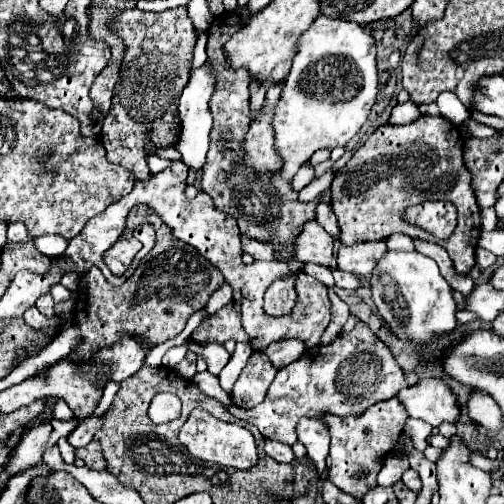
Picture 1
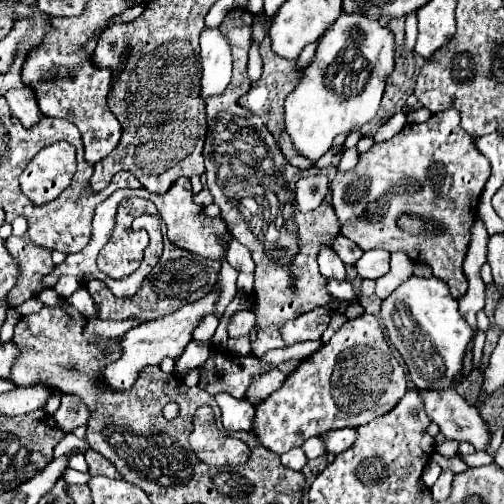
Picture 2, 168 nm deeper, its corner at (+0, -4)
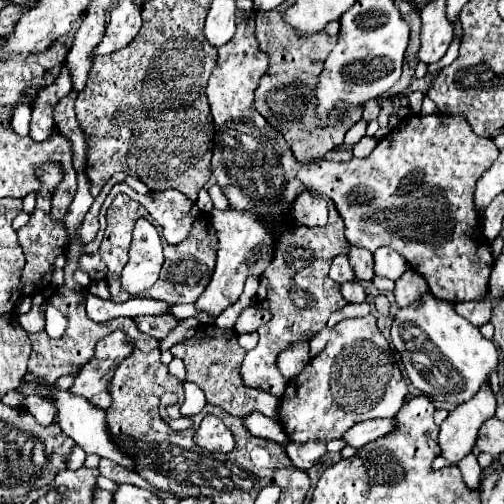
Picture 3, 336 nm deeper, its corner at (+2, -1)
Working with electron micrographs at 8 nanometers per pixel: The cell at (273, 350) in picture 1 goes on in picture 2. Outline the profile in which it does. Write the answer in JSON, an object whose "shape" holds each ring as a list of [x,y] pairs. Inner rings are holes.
{"shape":[[[234,8],[222,22],[234,58],[234,76],[228,88],[206,102],[206,178],[208,190],[214,196],[214,204],[220,206],[220,216],[228,222],[232,236],[252,252],[256,264],[254,270],[254,292],[256,292],[256,326],[250,332],[252,354],[262,356],[272,348],[284,348],[280,328],[284,322],[298,318],[300,314],[330,304],[334,310],[340,302],[326,292],[326,278],[322,278],[316,256],[326,242],[340,232],[338,218],[332,204],[326,200],[314,212],[302,214],[296,206],[296,182],[304,176],[314,174],[312,170],[298,170],[286,162],[278,150],[272,134],[258,116],[238,104],[240,96],[248,92],[250,80],[246,74],[248,48],[250,48],[250,26],[252,16],[246,10]]]}

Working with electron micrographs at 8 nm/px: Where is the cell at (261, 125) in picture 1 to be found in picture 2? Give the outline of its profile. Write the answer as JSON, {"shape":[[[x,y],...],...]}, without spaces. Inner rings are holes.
{"shape":[[[264,38],[264,42],[260,44],[260,54],[262,54],[262,60],[264,60],[264,72],[262,72],[262,78],[250,86],[248,94],[242,96],[242,106],[248,108],[252,114],[260,116],[262,122],[266,124],[266,128],[270,130],[270,134],[276,138],[278,142],[278,148],[282,150],[282,154],[286,156],[286,160],[296,166],[296,168],[310,168],[312,162],[306,160],[304,156],[300,156],[294,148],[292,148],[292,142],[290,138],[286,140],[286,132],[284,132],[284,100],[286,96],[294,90],[294,86],[298,84],[298,78],[300,78],[300,72],[296,70],[296,64],[290,62],[290,60],[284,60],[280,56],[276,56],[272,50],[270,50],[270,40]],[[280,126],[282,126],[282,134],[280,134]]]}

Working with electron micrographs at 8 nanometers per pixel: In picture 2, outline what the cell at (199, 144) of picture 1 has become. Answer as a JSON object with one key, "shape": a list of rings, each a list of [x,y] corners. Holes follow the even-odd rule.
{"shape":[[[204,28],[200,36],[200,64],[202,64],[202,78],[200,78],[200,100],[206,102],[210,96],[222,94],[232,78],[232,56],[228,40],[222,36],[220,30]]]}

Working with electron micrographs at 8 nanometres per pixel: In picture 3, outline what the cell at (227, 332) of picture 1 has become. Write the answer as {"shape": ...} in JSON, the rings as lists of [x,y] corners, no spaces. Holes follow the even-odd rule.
{"shape":[[[252,305],[252,307],[244,309],[242,315],[238,317],[238,321],[236,321],[236,331],[238,331],[238,333],[258,331],[258,327],[264,325],[264,323],[268,323],[270,317],[272,317],[272,315],[270,315],[266,309],[262,309],[262,307],[258,307],[258,305]]]}

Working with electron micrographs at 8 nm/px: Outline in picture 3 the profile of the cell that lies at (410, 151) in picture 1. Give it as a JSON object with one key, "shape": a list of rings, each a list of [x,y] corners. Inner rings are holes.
{"shape":[[[408,115],[406,119],[402,119],[402,123],[392,129],[392,133],[388,137],[384,137],[378,147],[364,159],[358,159],[358,157],[352,157],[350,161],[344,161],[344,163],[336,163],[336,161],[326,161],[326,159],[320,159],[320,161],[314,161],[314,163],[308,163],[304,165],[300,171],[298,171],[298,179],[312,191],[316,193],[322,193],[326,197],[330,197],[334,203],[336,203],[336,209],[338,213],[342,215],[344,223],[346,223],[346,239],[350,241],[350,245],[354,247],[362,247],[362,249],[368,249],[368,251],[376,251],[378,247],[392,247],[394,251],[398,251],[414,271],[418,271],[426,281],[428,281],[428,287],[430,287],[430,293],[436,295],[438,299],[446,299],[450,303],[458,303],[458,301],[478,301],[482,299],[486,293],[488,293],[488,279],[490,279],[490,271],[492,271],[492,265],[494,265],[494,257],[492,257],[492,249],[490,249],[490,243],[488,239],[484,239],[484,233],[480,231],[480,215],[476,211],[476,205],[474,205],[474,189],[476,189],[476,181],[484,175],[486,169],[490,169],[492,161],[498,157],[498,147],[494,145],[492,139],[486,139],[486,137],[478,137],[468,121],[464,117],[452,117],[452,115]]]}

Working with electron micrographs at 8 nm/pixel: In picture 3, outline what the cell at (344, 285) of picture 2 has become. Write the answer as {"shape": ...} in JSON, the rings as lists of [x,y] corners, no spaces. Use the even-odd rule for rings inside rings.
{"shape":[[[352,281],[352,283],[344,283],[342,285],[342,295],[344,295],[344,299],[348,301],[348,303],[362,303],[362,301],[366,301],[366,291],[364,291],[364,287],[358,283],[358,281]]]}

